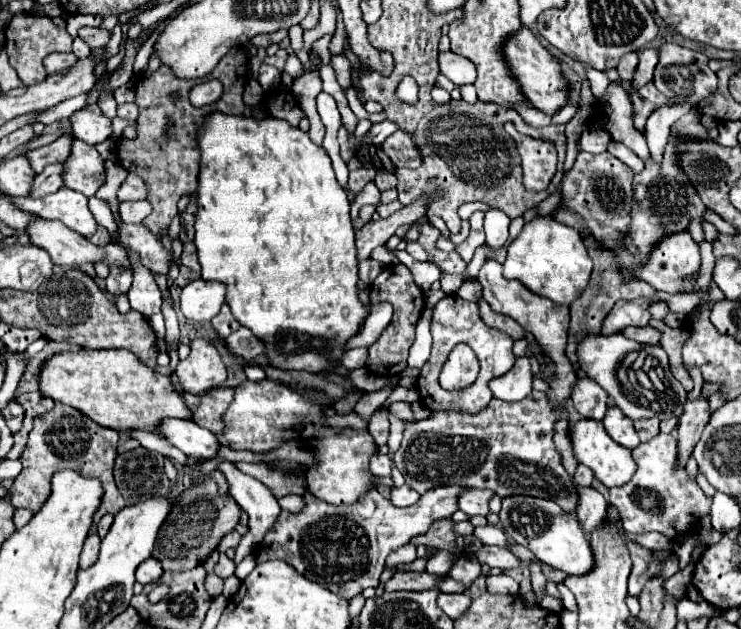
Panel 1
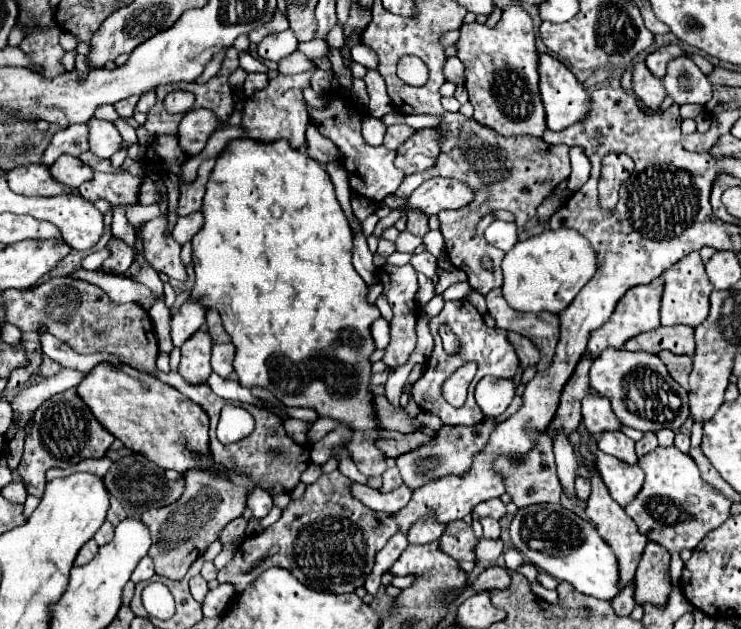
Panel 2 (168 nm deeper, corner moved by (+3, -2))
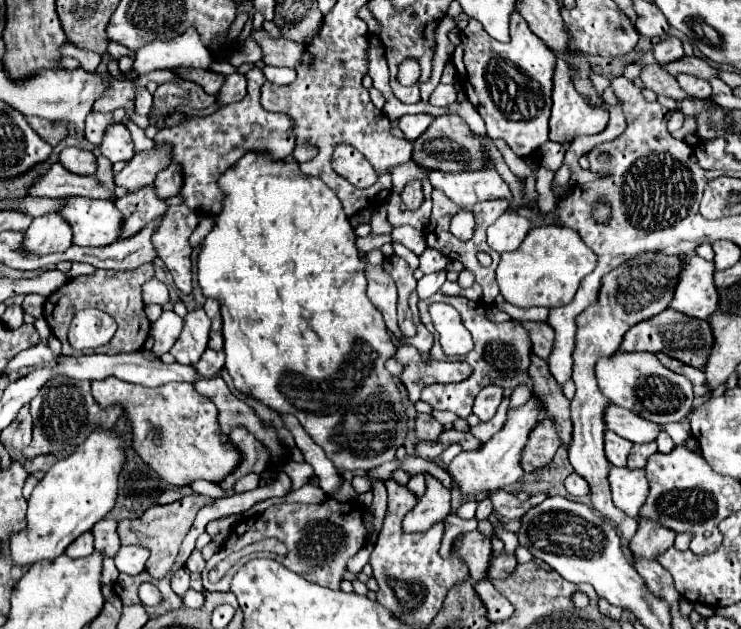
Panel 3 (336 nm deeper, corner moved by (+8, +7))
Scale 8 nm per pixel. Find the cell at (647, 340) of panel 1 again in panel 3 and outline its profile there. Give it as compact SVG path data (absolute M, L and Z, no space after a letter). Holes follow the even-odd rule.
M672 308L652 316L650 320L644 320L636 326L632 326L626 334L624 334L624 342L620 346L620 350L624 352L652 352L652 354L668 354L670 358L676 358L688 366L694 368L704 368L710 352L714 346L714 336L712 336L712 326L706 320L698 320L698 318L690 318L682 312L676 312Z

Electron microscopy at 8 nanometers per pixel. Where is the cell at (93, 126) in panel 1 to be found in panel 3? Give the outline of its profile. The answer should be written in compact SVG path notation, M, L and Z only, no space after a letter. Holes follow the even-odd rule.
M122 124L110 126L106 132L106 138L100 144L102 154L114 164L114 162L130 162L134 152L134 144L130 138L130 132Z

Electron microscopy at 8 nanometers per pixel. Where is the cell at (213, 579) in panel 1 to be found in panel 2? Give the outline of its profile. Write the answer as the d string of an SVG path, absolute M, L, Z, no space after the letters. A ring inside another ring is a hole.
M201 575L193 577L191 583L189 583L189 587L191 587L191 595L193 595L197 601L203 601L205 595L209 593L209 585L207 585L207 581L205 581Z

